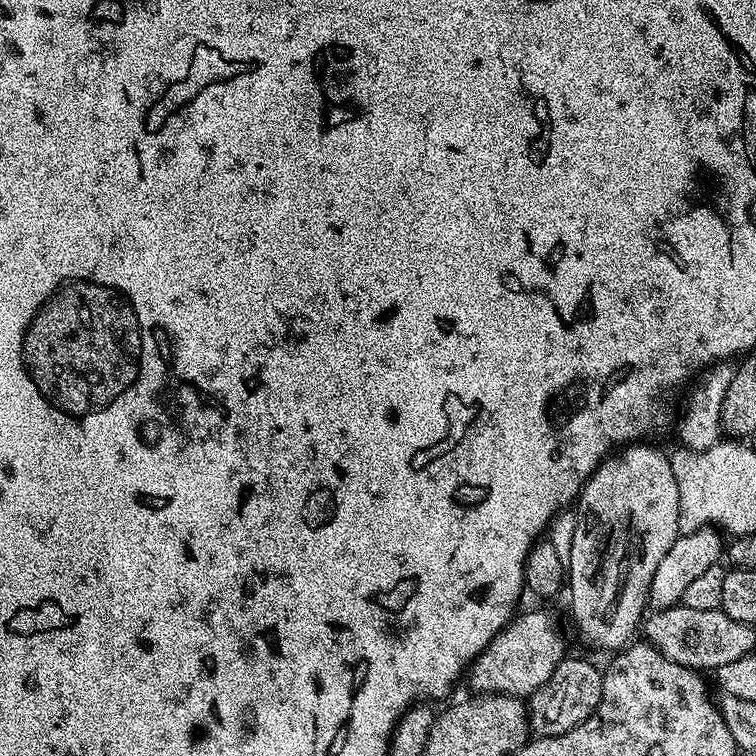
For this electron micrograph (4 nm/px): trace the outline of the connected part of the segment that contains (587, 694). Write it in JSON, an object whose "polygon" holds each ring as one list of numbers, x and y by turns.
{"polygon":[[565,658,554,674,550,674,550,678,527,697,529,729,537,737,557,736,566,734,566,730,574,730,574,726,586,722,586,718,598,710,598,702,602,702,603,681,603,671,599,667,596,669,590,661]]}

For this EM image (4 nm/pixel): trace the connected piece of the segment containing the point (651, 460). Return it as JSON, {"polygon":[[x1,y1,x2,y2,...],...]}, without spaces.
{"polygon":[[637,442,627,445,619,450,613,451,608,459,602,461,594,474,584,484,584,489,580,491,578,503,575,505,576,525,574,526,574,542,570,542,570,558,566,561,566,592,572,595,572,616,576,619,576,626,581,634,589,640,596,648,612,648,620,650,637,635,642,621,649,607,648,591,650,582,654,578,654,570,658,570,658,562,670,551,670,546,682,534,680,528,680,484,676,481,676,472,672,469,672,464,668,461,668,456,664,452,659,452,656,448,651,448,648,442]]}

